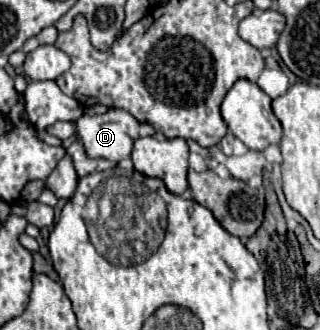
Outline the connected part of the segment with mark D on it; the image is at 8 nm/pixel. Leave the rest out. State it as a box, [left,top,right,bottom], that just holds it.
[76,108,138,162]

